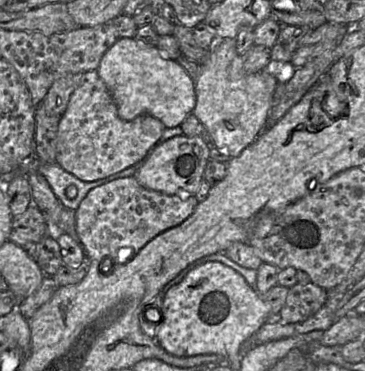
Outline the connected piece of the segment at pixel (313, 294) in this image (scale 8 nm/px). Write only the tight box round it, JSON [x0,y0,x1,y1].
[278,282,327,323]

